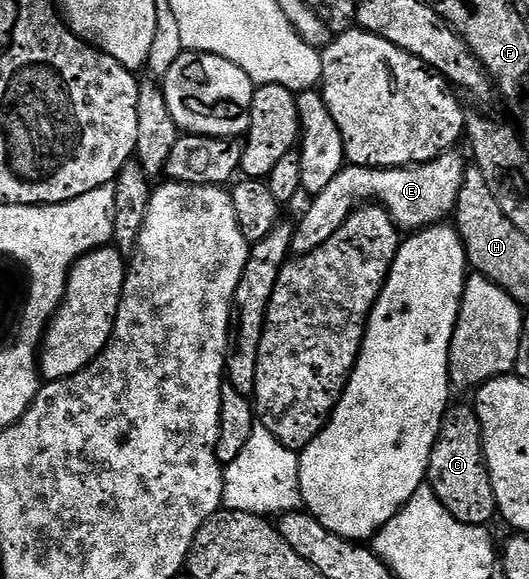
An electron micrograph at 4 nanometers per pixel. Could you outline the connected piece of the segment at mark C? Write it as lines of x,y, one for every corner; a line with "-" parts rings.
453,402
445,409
436,444
430,453
426,483
434,489
438,501
446,505
448,512
466,525
483,527
491,524
492,518
497,518
494,485
484,460
482,425
476,416
475,406

